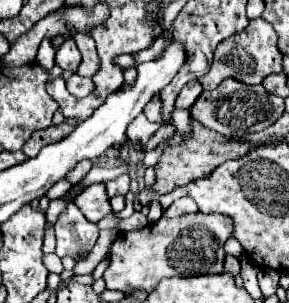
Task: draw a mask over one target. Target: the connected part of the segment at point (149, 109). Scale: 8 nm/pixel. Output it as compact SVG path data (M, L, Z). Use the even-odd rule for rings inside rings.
M155 93L155 97L145 105L143 113L149 117L149 121L157 121L157 117L161 117L161 103L159 103L159 95Z

